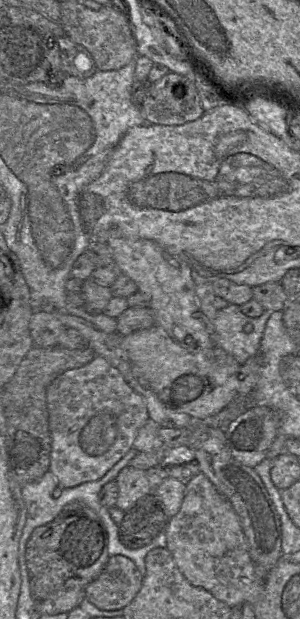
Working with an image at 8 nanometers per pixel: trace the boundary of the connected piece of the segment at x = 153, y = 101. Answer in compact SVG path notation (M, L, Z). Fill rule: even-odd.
M169 72L150 83L141 113L147 124L182 125L197 120L205 111L194 82Z

